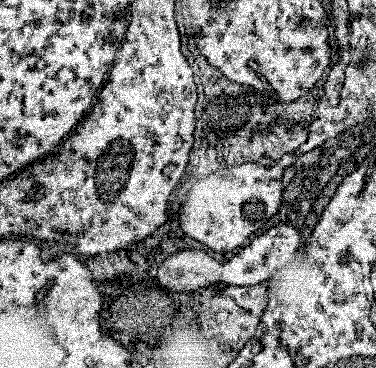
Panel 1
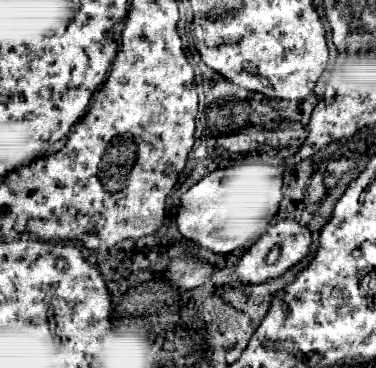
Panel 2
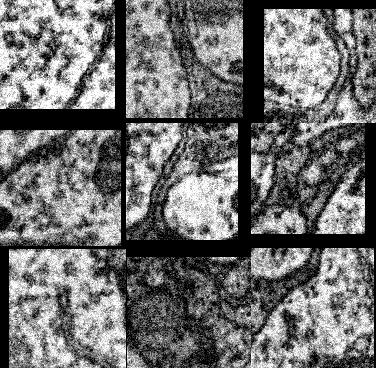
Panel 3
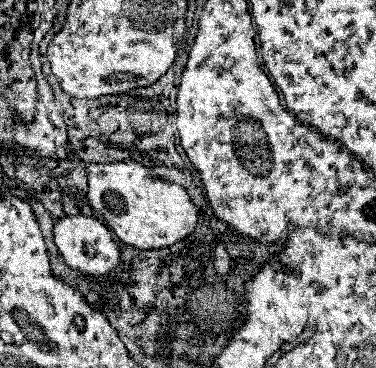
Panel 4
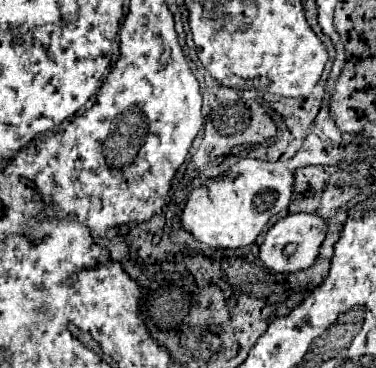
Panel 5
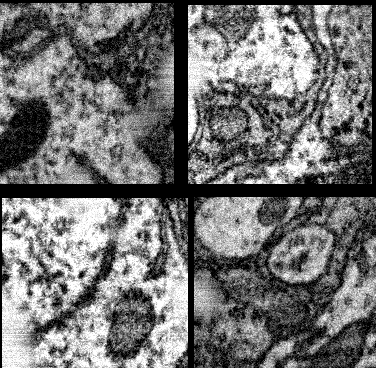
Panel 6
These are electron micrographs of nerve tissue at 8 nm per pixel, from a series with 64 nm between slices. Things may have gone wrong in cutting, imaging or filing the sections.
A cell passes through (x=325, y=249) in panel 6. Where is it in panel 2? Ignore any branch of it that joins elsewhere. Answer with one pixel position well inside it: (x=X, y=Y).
(x=281, y=246)

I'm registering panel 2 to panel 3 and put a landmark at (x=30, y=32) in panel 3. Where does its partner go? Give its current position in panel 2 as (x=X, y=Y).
(x=41, y=46)

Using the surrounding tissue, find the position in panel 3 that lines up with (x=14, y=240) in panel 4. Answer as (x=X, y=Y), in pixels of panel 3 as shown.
(x=349, y=228)

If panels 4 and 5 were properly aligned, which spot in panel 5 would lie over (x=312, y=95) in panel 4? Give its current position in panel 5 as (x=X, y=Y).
(x=63, y=95)

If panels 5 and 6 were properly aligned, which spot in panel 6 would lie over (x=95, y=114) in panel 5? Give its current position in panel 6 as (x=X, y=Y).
(x=96, y=312)

